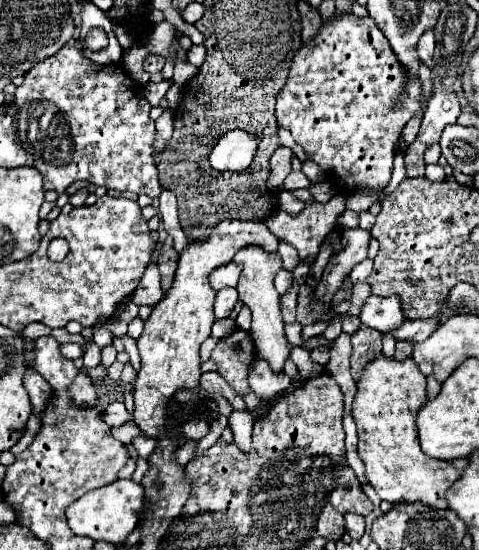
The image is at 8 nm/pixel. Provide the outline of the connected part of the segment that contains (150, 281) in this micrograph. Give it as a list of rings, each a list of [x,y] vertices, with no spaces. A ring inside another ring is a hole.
[[[158,241],[152,252],[152,262],[138,286],[138,306],[156,306],[164,298],[164,292],[160,286],[160,274],[158,274],[158,256],[161,249],[162,243]]]

